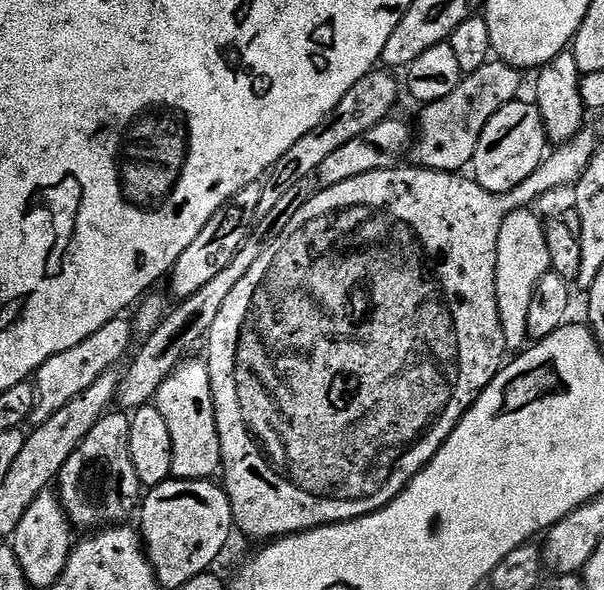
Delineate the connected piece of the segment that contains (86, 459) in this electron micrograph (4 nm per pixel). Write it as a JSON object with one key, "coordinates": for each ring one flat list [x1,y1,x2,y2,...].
{"coordinates":[[125,412,107,413,88,431,84,443,72,451,68,463,58,472,56,492,75,530,101,531,129,522,133,513,135,516,144,487,138,481,136,467,132,467,130,417]]}

